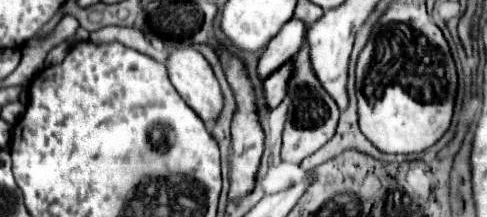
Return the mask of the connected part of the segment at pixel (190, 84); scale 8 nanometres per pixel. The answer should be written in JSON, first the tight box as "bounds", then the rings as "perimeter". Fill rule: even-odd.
{"bounds":[166,45,222,121],"perimeter":[[[178,45],[170,51],[166,59],[166,69],[168,69],[170,83],[176,87],[180,97],[202,117],[202,121],[212,121],[218,117],[218,113],[222,111],[222,93],[212,73],[212,67],[208,65],[202,53],[198,53],[192,45]]]}

